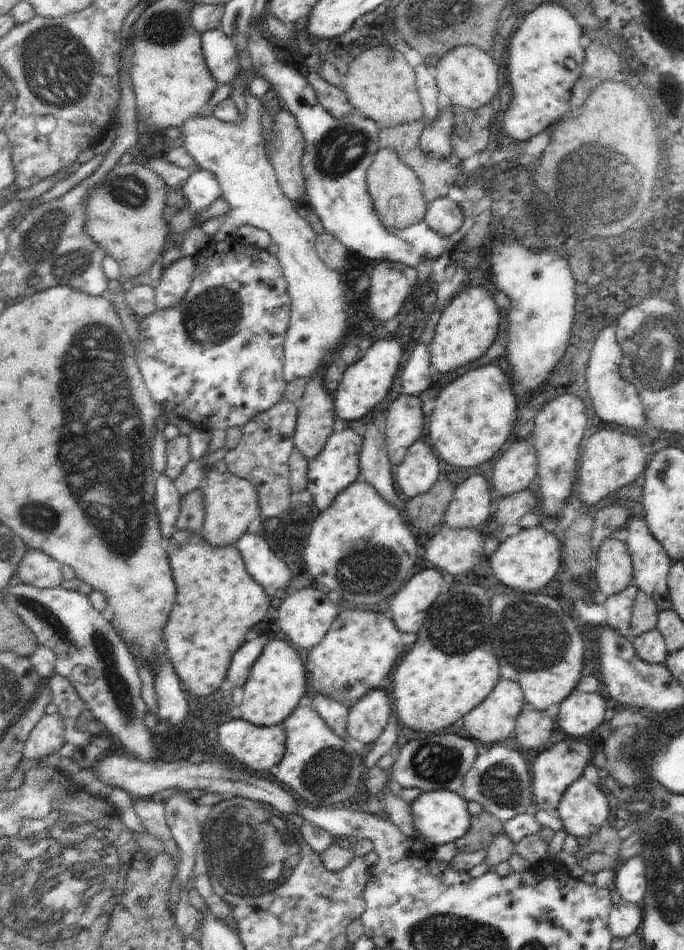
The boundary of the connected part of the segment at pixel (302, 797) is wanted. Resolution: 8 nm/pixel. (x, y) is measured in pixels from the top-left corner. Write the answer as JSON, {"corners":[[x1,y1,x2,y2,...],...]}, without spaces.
{"corners":[[298,705,294,712,284,720,283,725,287,734,286,752,279,764,279,771,276,772,275,776,276,780,281,782,280,785,288,786,288,788,294,790,298,800,314,807,331,807,334,804,350,800,356,794,356,791,363,790,362,780,365,769,360,754,354,751,350,743,330,730,313,707]]}

